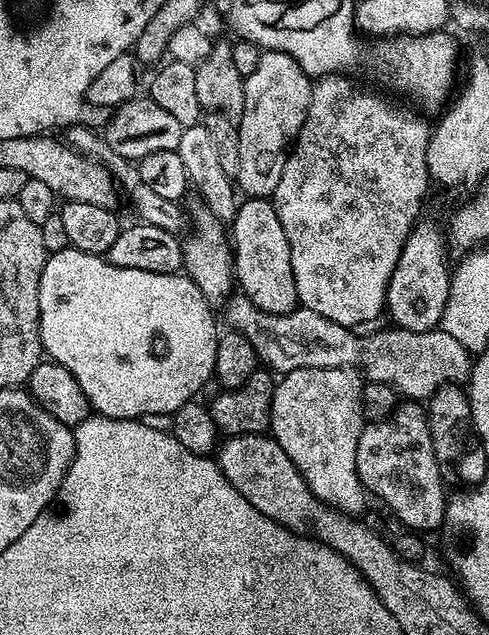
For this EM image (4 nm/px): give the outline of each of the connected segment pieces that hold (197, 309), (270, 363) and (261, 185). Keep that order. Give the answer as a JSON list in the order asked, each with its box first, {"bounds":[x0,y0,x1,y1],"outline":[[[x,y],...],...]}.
[{"bounds":[38,247,216,420],"outline":[[[74,247],[63,248],[61,252],[54,252],[49,255],[48,261],[44,264],[42,278],[38,286],[38,310],[40,311],[40,347],[43,355],[53,364],[60,364],[82,386],[82,392],[86,394],[89,409],[95,415],[114,418],[115,420],[139,420],[141,418],[152,418],[148,416],[171,417],[183,404],[193,403],[196,396],[204,387],[208,380],[213,379],[216,367],[214,358],[216,357],[216,320],[212,317],[213,305],[194,286],[194,282],[187,274],[150,274],[146,270],[126,270],[125,268],[115,268],[104,256],[95,256],[89,252],[83,252]]]},{"bounds":[223,294,473,402],"outline":[[[233,294],[223,301],[224,320],[231,331],[242,334],[250,346],[254,346],[256,359],[265,369],[276,374],[302,370],[303,368],[355,368],[371,383],[390,386],[401,397],[412,402],[426,402],[442,386],[463,385],[472,372],[473,357],[462,346],[462,342],[450,338],[443,330],[430,332],[410,332],[405,328],[389,327],[389,332],[376,332],[373,336],[355,336],[350,328],[338,326],[330,322],[330,318],[322,318],[322,314],[314,314],[314,310],[298,306],[293,312],[286,314],[270,314],[258,310],[250,298],[243,294]]]},{"bounds":[234,51,313,198],"outline":[[[261,51],[257,69],[244,77],[244,113],[238,117],[238,170],[234,183],[248,198],[268,198],[282,178],[289,151],[308,117],[313,81],[290,54]]]}]

